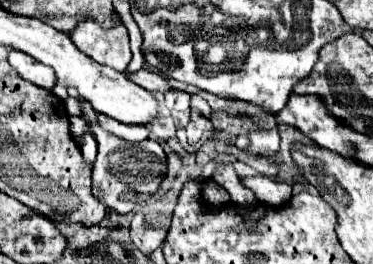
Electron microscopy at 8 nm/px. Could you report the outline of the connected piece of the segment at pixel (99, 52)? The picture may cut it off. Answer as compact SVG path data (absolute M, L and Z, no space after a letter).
M80 21L74 33L68 33L70 41L86 53L92 61L112 67L114 71L124 73L132 53L130 53L130 39L124 25L114 25L114 29L102 29L96 21Z

